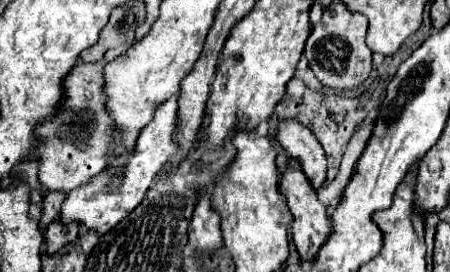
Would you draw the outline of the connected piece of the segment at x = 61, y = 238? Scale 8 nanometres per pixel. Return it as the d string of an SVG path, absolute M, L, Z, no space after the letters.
M55 220L53 224L49 224L49 228L45 232L45 252L55 254L63 246L75 242L77 236L79 236L79 228L75 222L73 224L61 224L59 220Z

